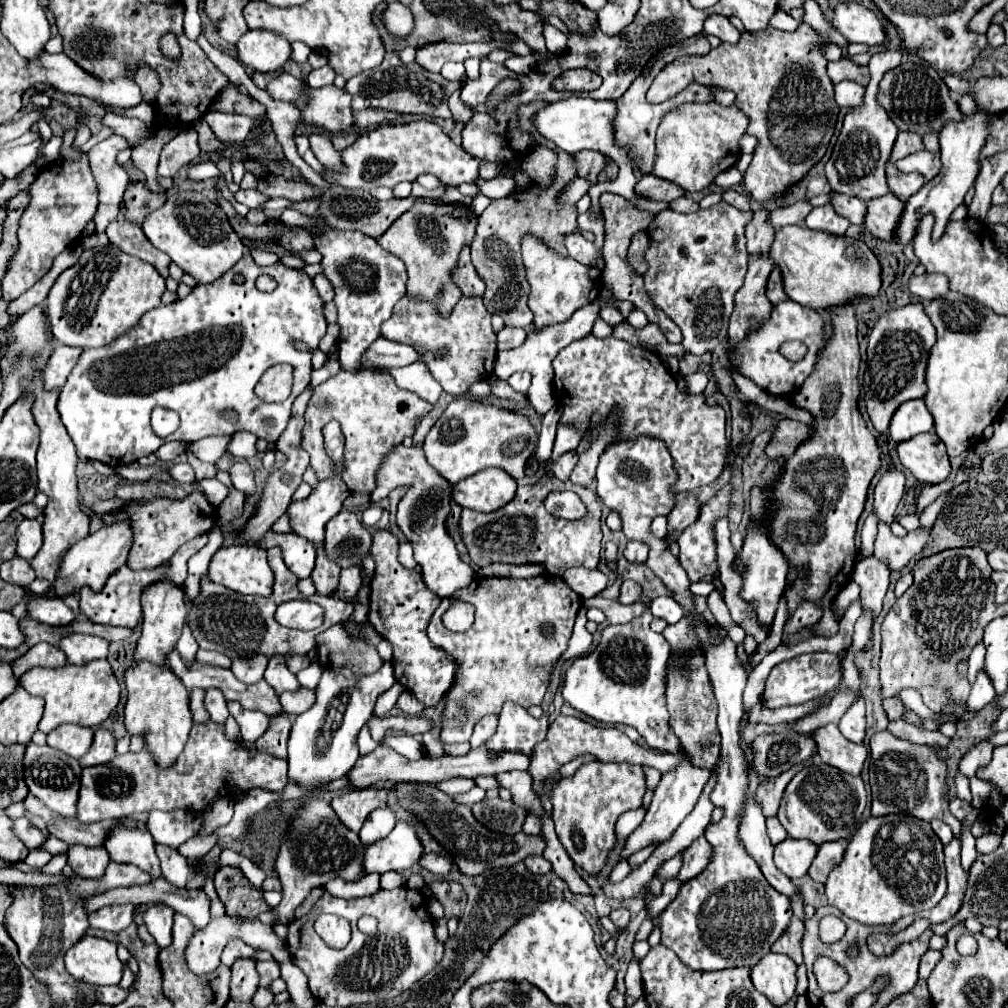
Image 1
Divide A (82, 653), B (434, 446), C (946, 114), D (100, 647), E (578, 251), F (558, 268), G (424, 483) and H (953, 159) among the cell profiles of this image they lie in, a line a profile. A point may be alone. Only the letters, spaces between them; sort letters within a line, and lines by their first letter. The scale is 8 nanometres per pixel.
A D
B
C
E
F
G
H

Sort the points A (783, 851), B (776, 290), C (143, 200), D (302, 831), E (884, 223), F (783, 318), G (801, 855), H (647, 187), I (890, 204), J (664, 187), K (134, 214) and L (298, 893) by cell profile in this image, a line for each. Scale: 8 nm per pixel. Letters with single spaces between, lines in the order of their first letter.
A G
B
C K
D L
E I
F
H J

